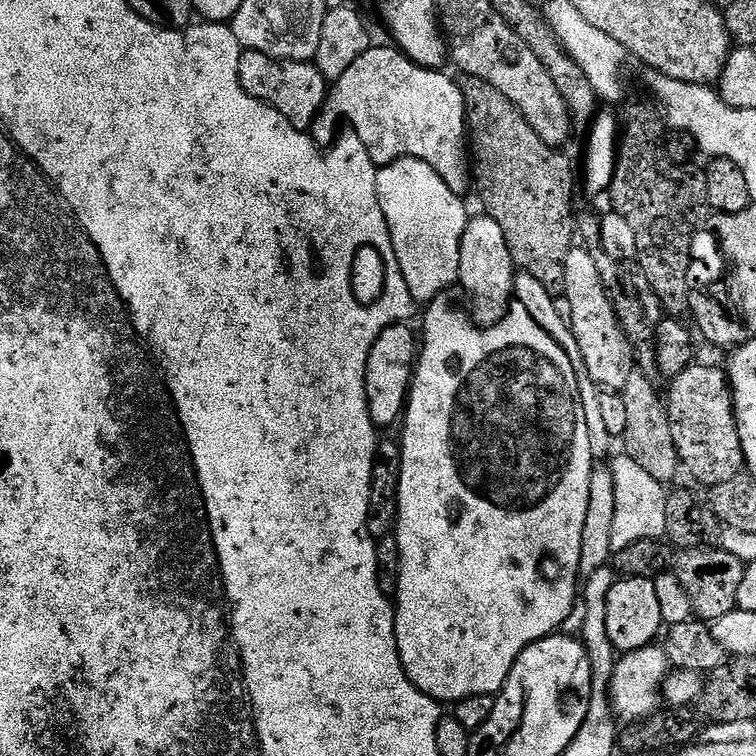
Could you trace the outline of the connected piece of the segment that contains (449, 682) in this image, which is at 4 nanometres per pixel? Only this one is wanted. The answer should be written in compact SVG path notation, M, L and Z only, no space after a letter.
M445 299L436 308L430 308L432 312L423 309L422 316L428 320L428 348L419 345L418 355L414 360L414 367L411 371L410 383L407 386L406 407L402 412L402 425L404 433L400 436L400 468L398 464L398 479L396 482L396 523L394 525L394 537L396 536L396 552L400 555L400 577L396 580L396 600L394 596L394 611L396 614L396 645L400 651L400 661L406 670L406 674L412 680L412 685L420 692L432 697L437 702L444 700L468 700L471 696L488 696L499 693L504 687L506 678L514 666L514 662L534 642L544 640L547 636L553 635L564 624L564 619L572 612L572 607L578 602L578 592L576 596L576 580L581 579L579 562L582 558L583 527L586 526L588 499L590 498L591 476L594 465L594 457L590 448L590 434L587 433L587 422L584 411L580 405L580 399L576 393L576 383L572 380L572 371L566 362L566 354L556 345L539 326L530 318L528 307L523 302L517 303L517 308L513 312L508 312L493 328L484 328L479 332L466 317L455 312L451 308L449 301Z

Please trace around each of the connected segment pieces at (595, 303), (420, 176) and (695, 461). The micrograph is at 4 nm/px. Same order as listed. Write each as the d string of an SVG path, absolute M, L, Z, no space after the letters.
M573 246L564 255L564 296L572 311L570 323L574 338L578 338L578 350L582 350L582 362L588 371L588 379L601 389L623 390L626 382L634 374L632 368L632 348L628 345L625 329L615 314L609 289L600 281L596 260L584 248Z
M405 156L383 165L376 173L375 191L392 239L394 264L406 282L409 297L413 301L429 302L447 293L447 288L451 284L455 285L460 275L460 239L470 219L470 212L464 209L465 201L453 194L450 186L442 182L442 178L430 165L415 160L413 156Z
M692 362L671 377L666 392L666 407L670 422L670 444L680 455L684 468L700 484L711 486L729 482L743 473L744 447L736 425L736 410L730 395L730 380L725 369Z

